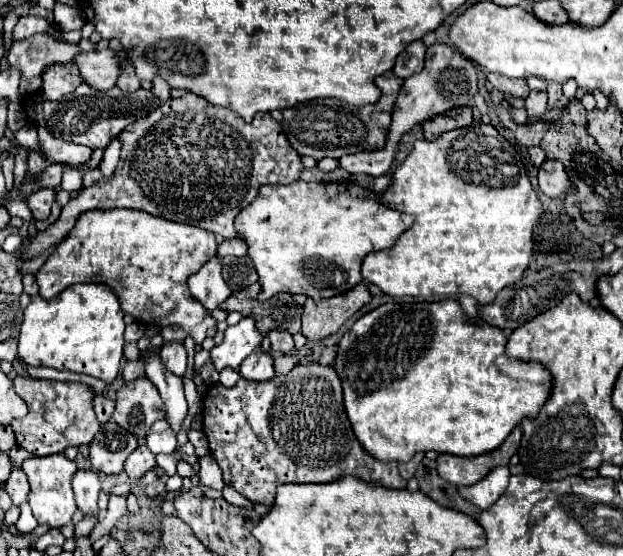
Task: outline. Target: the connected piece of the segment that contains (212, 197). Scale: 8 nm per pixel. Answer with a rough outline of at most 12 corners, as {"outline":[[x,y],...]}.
{"outline":[[193,94],[121,132],[121,164],[29,238],[141,210],[237,238],[263,184],[303,170],[269,112]]}

